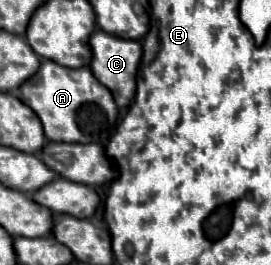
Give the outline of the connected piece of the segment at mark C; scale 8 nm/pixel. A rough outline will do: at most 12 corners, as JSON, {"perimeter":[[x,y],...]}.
{"perimeter":[[103,30],[91,70],[119,108],[135,98],[141,44]]}

